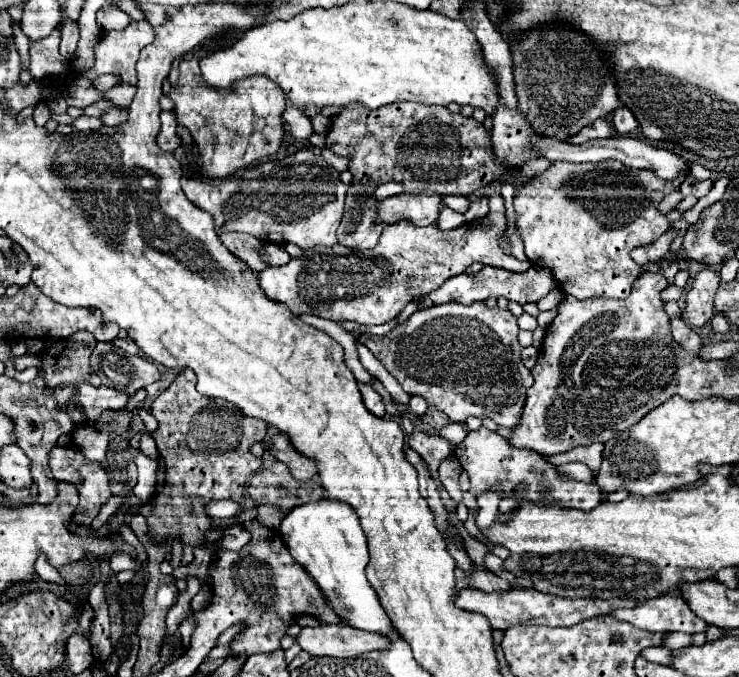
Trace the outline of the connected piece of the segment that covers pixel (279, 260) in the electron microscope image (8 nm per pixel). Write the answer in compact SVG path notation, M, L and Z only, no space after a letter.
M265 244L265 254L267 262L271 262L271 266L281 266L281 264L287 264L291 260L291 256L287 254L287 250L279 244Z

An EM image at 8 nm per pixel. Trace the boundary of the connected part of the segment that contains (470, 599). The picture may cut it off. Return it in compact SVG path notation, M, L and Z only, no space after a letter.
M463 588L457 592L455 598L457 606L463 610L471 610L471 612L479 612L483 616L487 616L487 620L491 622L493 628L499 630L507 630L511 626L517 624L543 624L543 626L573 626L581 620L587 618L595 618L595 616L603 616L609 614L615 608L627 608L627 606L635 606L633 600L597 600L597 598L577 598L577 600L569 600L569 598L559 598L553 594L543 594L537 590L507 590L507 592L483 592L477 588Z

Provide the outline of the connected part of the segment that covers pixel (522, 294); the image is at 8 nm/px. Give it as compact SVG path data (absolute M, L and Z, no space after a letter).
M485 266L475 276L461 274L461 276L445 280L445 284L441 288L437 288L437 290L421 296L421 298L417 298L417 302L421 304L421 308L431 308L431 306L447 304L447 302L473 304L473 302L485 302L487 298L501 298L501 296L505 296L507 300L515 300L519 304L527 304L527 302L537 302L539 298L549 294L553 288L557 288L557 284L553 282L553 274L551 274L551 270L547 270L543 266L531 266L523 274L513 274L509 270L499 270L499 268Z

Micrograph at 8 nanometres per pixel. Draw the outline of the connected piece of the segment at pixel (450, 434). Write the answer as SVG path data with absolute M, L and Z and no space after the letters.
M449 422L445 428L441 428L441 436L451 440L453 446L457 446L467 436L467 428L463 422Z

